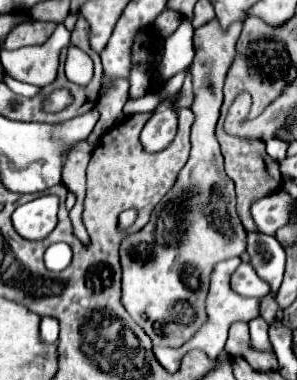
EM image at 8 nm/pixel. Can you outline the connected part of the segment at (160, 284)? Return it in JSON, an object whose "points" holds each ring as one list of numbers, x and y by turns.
{"points":[[217,20,195,30,193,46,195,58,189,66,193,78,193,114,195,122,191,126,191,154,183,170,179,172,173,190,169,190,163,200,155,206,149,224,125,238,121,242,121,266,123,266,123,306,131,312,131,318,149,334,155,346,181,348,191,336,207,322,205,300,209,292,209,280,215,264,241,256,247,250,247,232,235,212,235,186,225,174,223,156,219,152,219,142,215,138,215,124,219,120,219,108,223,102,223,80,235,56,235,42,241,34,241,24,231,24,231,28,221,28]]}

